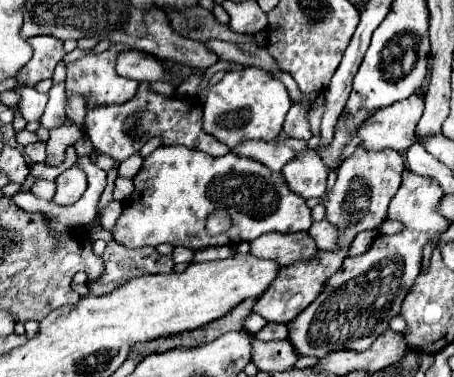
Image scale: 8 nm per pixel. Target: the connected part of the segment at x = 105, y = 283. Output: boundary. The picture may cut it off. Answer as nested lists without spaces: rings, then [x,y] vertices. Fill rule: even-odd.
[[[108,242],[104,254],[104,272],[96,282],[88,282],[88,290],[94,296],[108,294],[116,286],[126,284],[132,278],[156,272],[170,272],[174,268],[172,256],[160,256],[156,248],[138,248],[126,250],[116,242]]]

